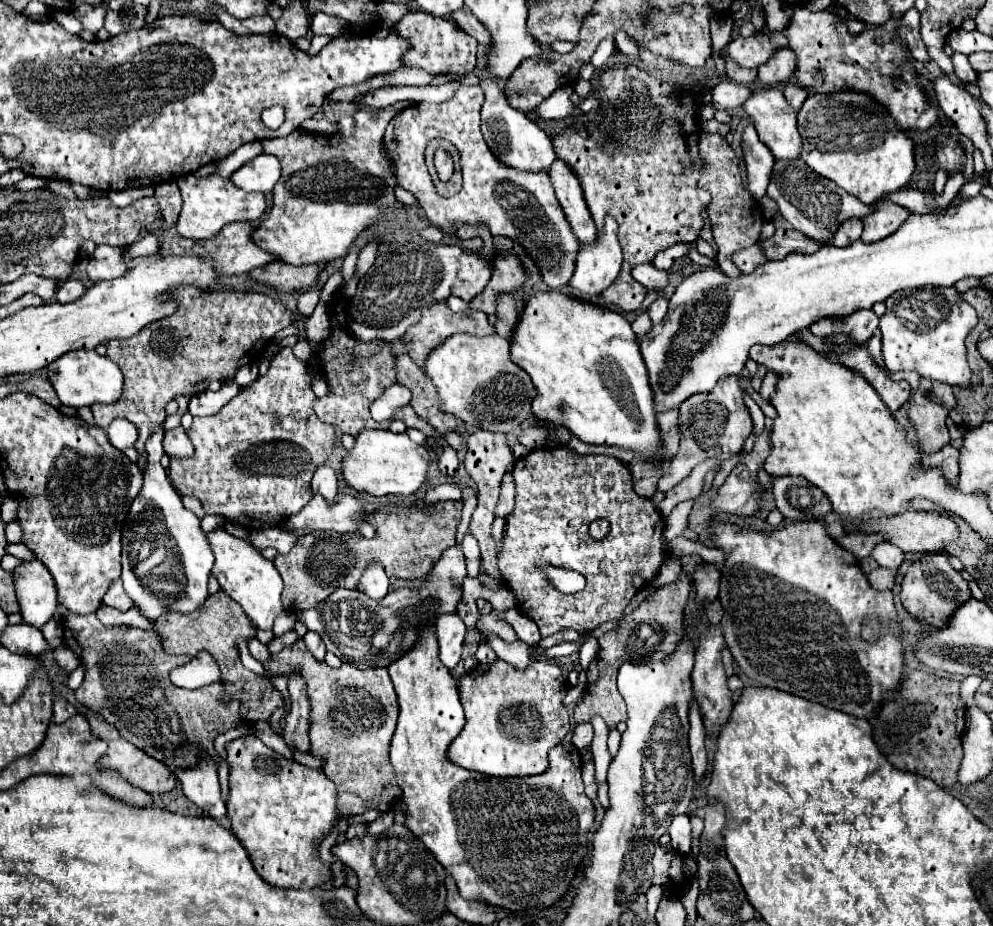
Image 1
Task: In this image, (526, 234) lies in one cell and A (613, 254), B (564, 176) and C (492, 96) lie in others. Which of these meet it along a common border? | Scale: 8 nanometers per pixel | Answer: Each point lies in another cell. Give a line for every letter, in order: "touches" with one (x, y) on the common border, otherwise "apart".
A: touches (575, 265)
B: touches (562, 209)
C: touches (490, 148)

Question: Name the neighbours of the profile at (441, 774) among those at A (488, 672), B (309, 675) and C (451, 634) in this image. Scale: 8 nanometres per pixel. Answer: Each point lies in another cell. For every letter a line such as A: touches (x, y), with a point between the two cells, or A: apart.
A: touches (479, 771)
B: touches (392, 764)
C: touches (438, 651)

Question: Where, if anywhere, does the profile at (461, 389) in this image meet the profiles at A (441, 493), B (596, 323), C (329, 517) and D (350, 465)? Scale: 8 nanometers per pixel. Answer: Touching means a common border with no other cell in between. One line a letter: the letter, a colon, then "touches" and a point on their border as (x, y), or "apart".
A: apart
B: touches (528, 375)
C: apart
D: apart

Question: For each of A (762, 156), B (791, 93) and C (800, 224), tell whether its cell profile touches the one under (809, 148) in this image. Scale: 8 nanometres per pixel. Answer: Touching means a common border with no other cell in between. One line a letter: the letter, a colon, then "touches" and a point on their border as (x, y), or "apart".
A: apart
B: touches (802, 102)
C: touches (834, 182)

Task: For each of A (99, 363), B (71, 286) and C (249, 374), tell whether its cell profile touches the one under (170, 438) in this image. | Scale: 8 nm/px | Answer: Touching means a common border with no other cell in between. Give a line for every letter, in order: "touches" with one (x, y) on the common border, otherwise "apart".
A: apart
B: apart
C: apart

